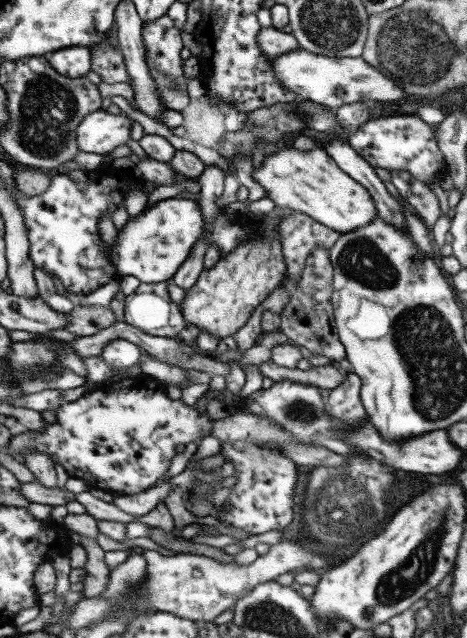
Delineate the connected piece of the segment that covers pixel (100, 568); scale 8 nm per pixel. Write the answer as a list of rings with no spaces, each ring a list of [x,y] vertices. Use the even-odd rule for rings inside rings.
[[[88,538],[84,542],[87,548],[87,564],[83,566],[86,576],[83,577],[83,596],[97,597],[109,584],[109,566],[105,564],[105,551],[99,547],[97,539]]]

